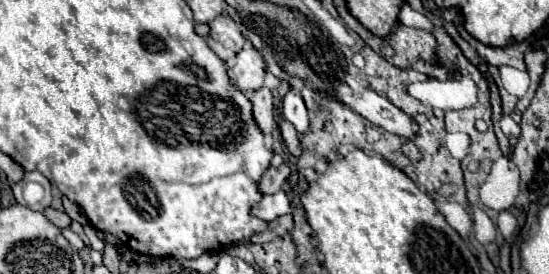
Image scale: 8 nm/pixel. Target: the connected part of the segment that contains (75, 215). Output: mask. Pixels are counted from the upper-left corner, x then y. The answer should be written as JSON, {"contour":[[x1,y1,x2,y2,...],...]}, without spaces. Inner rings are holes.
{"contour":[[68,198,64,200,64,210,66,210,66,214,68,214,72,220,80,222,82,226,86,226,86,224,88,224,88,220,86,220,86,216,80,212,80,208,78,208,74,202,70,202]]}

